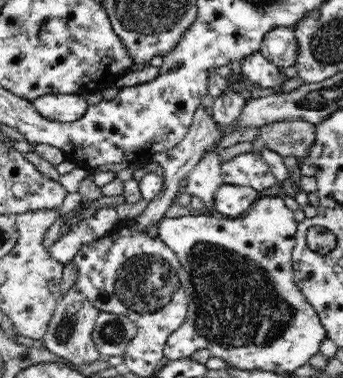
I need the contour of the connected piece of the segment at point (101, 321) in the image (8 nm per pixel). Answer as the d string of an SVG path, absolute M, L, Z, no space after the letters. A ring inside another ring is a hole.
M100 312L96 318L92 339L102 358L107 359L110 356L123 356L137 332L136 324L128 316Z

